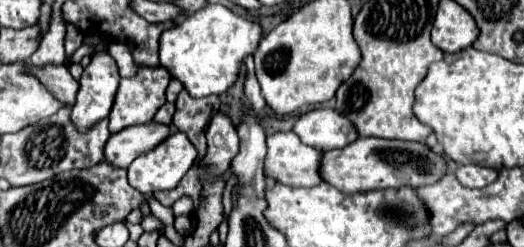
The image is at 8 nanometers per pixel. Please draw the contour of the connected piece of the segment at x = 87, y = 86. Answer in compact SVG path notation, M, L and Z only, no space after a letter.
M108 52L92 56L92 62L84 68L80 78L80 90L70 112L70 122L82 134L94 128L114 104L114 94L118 90L118 66Z

